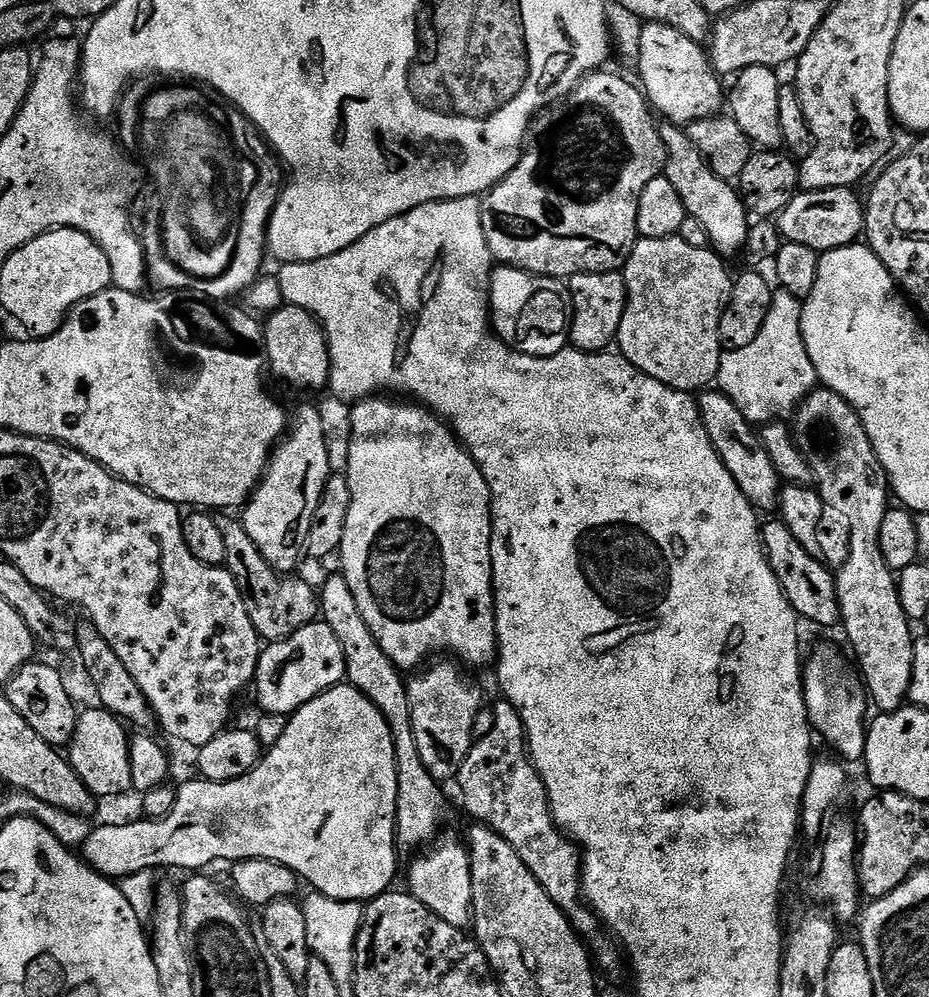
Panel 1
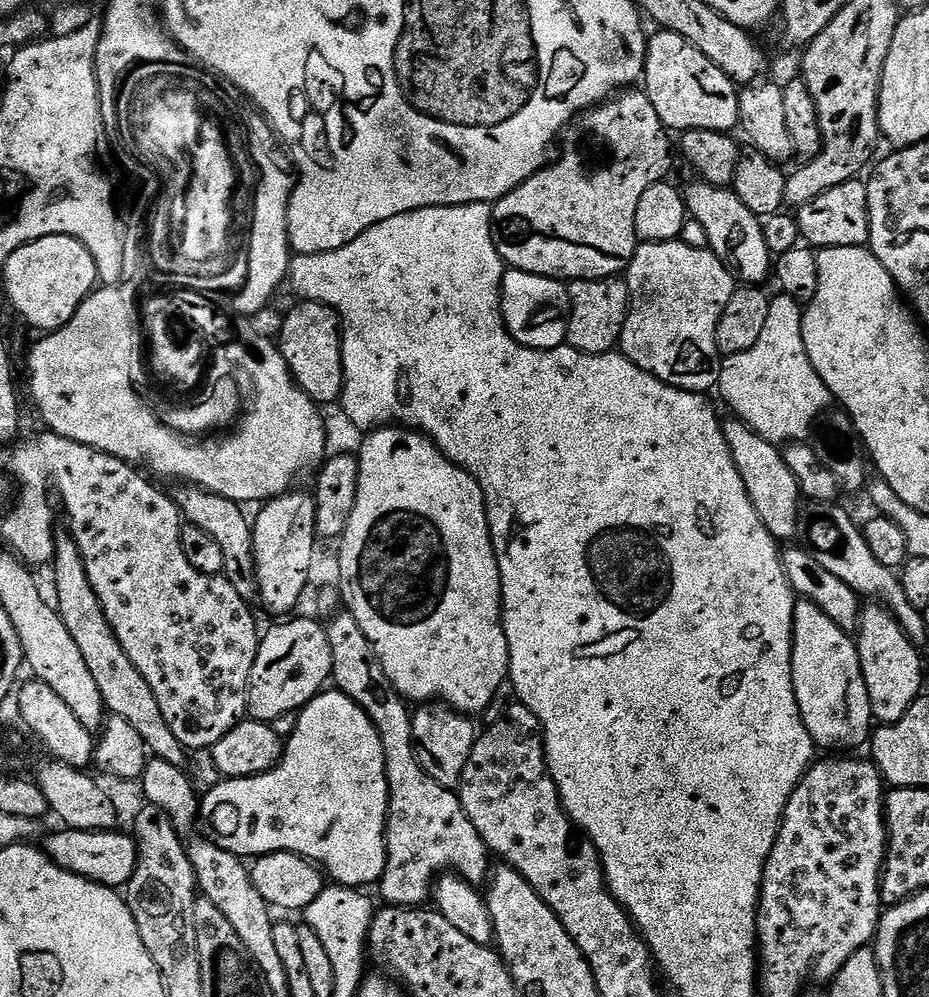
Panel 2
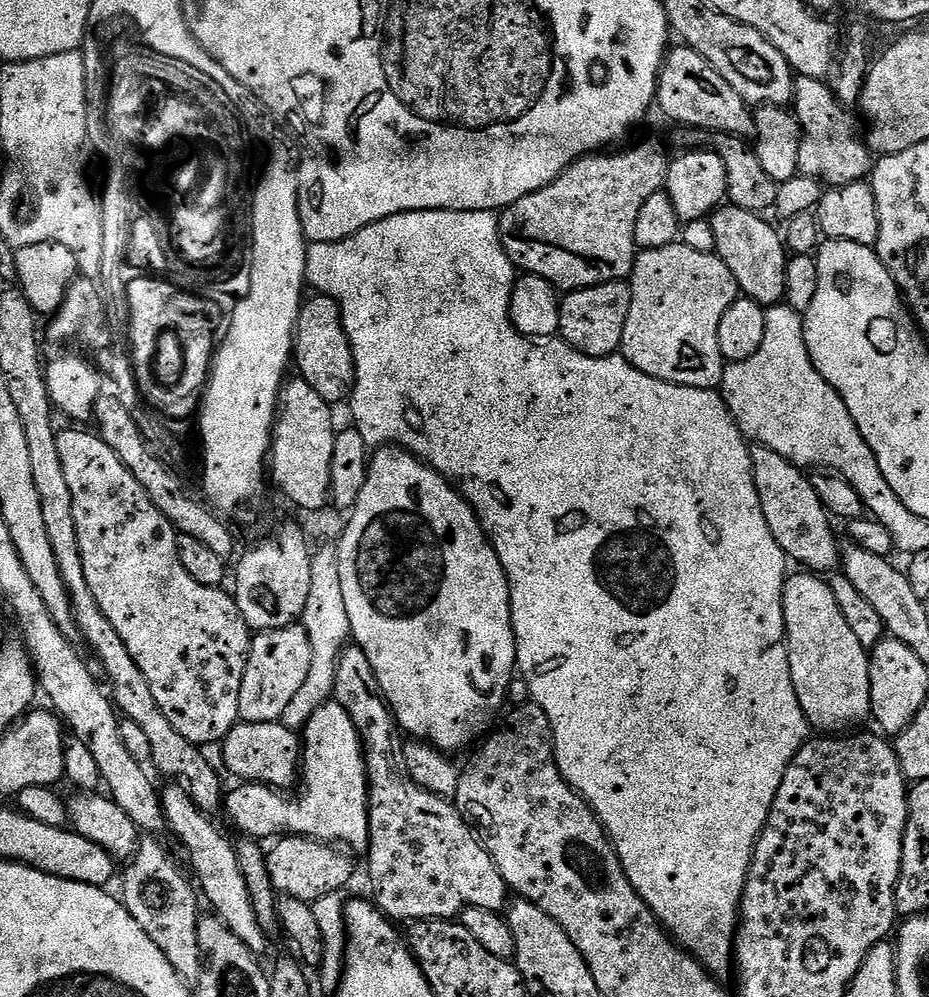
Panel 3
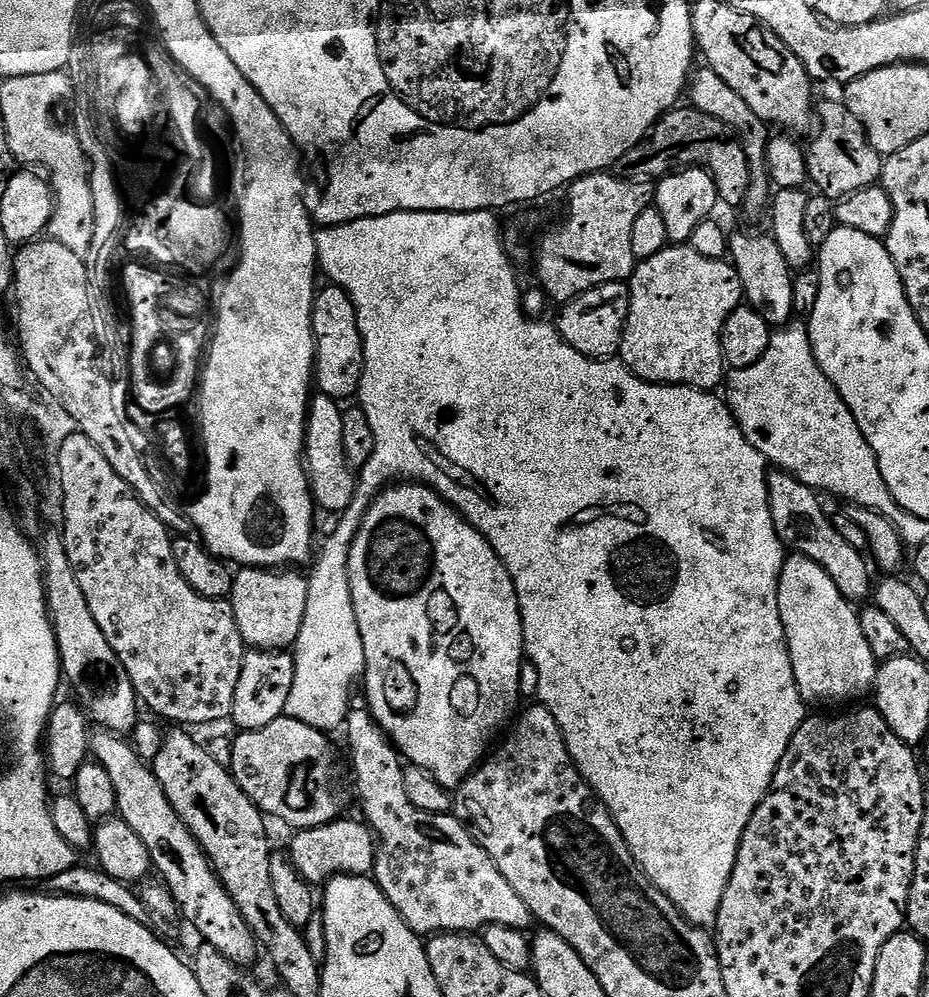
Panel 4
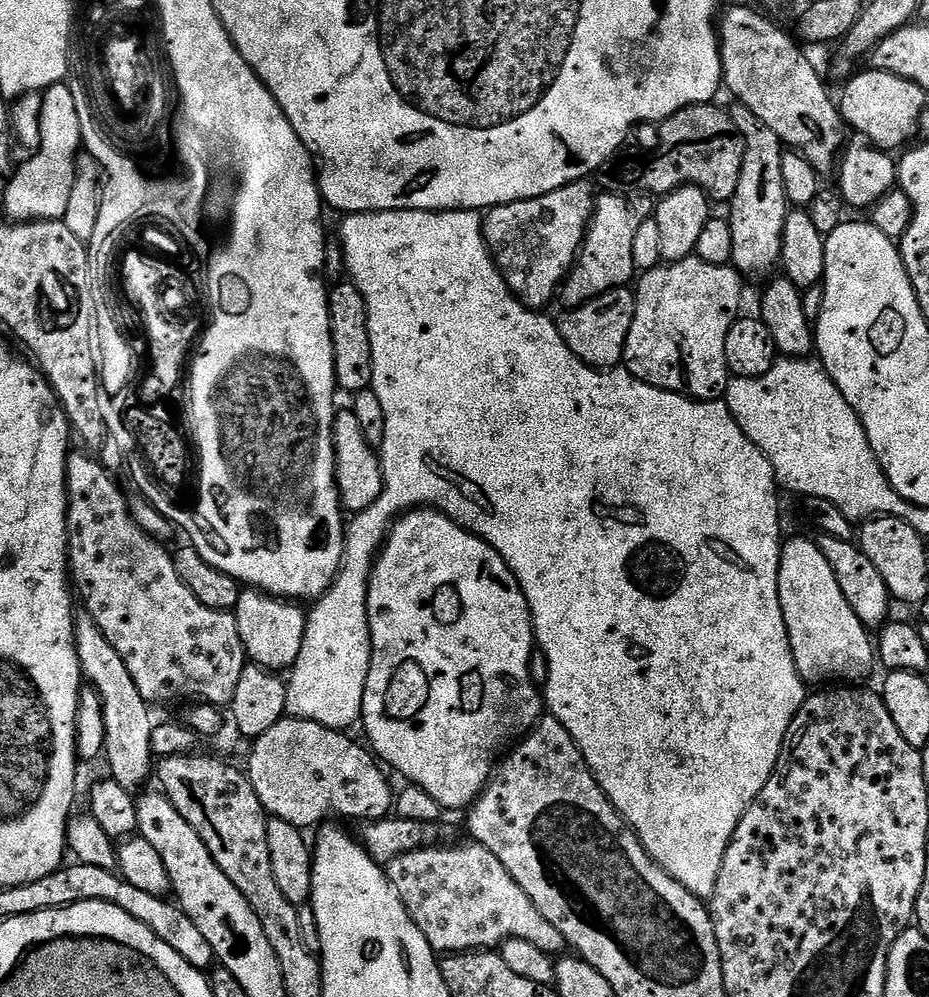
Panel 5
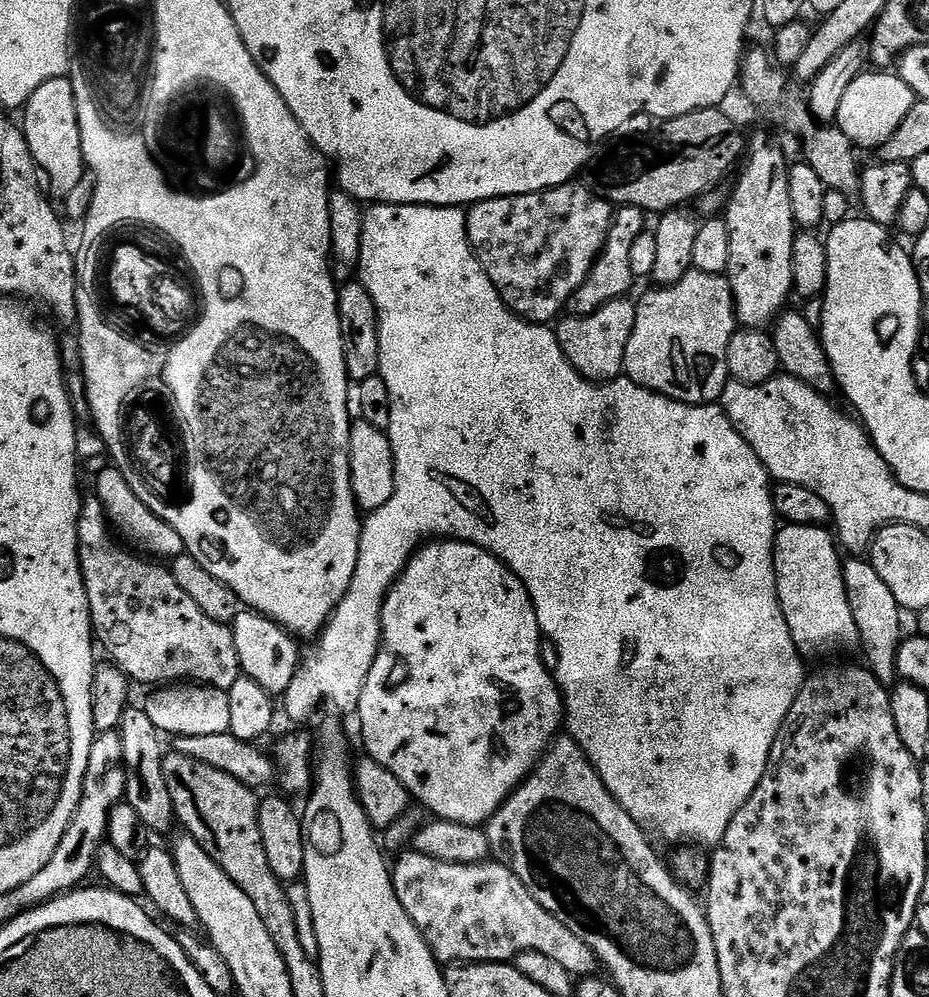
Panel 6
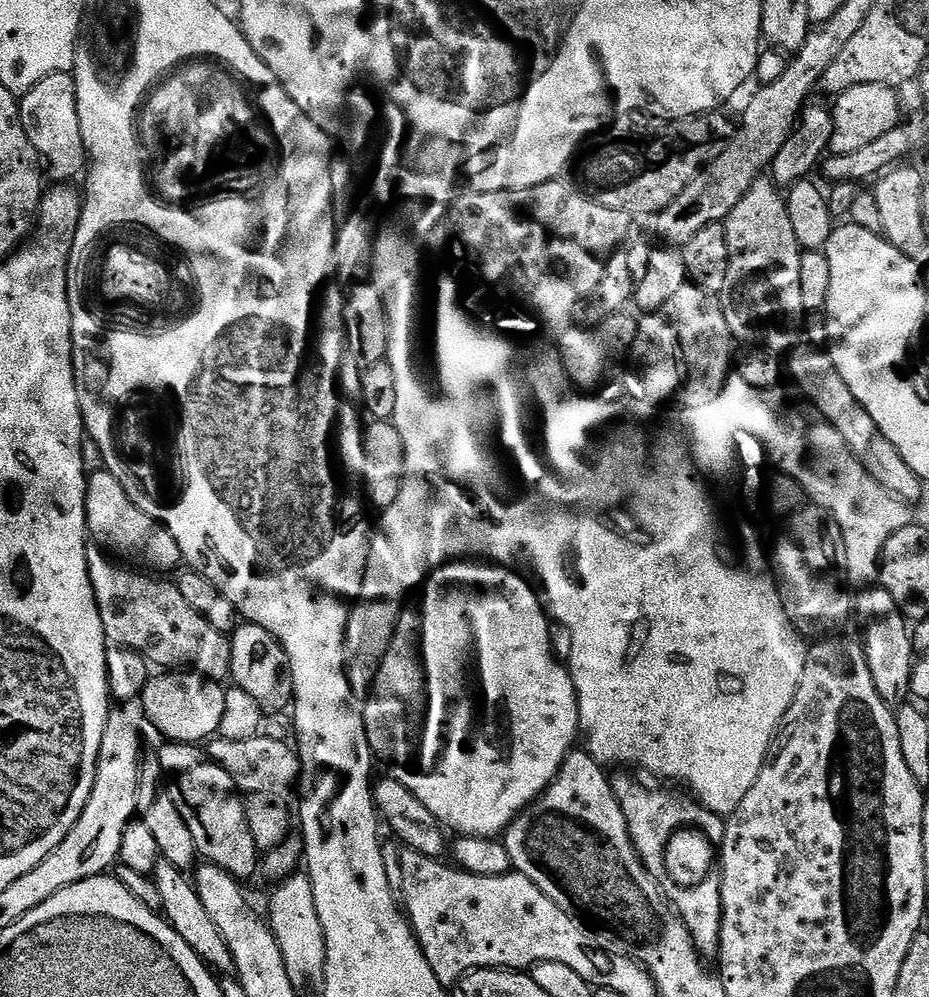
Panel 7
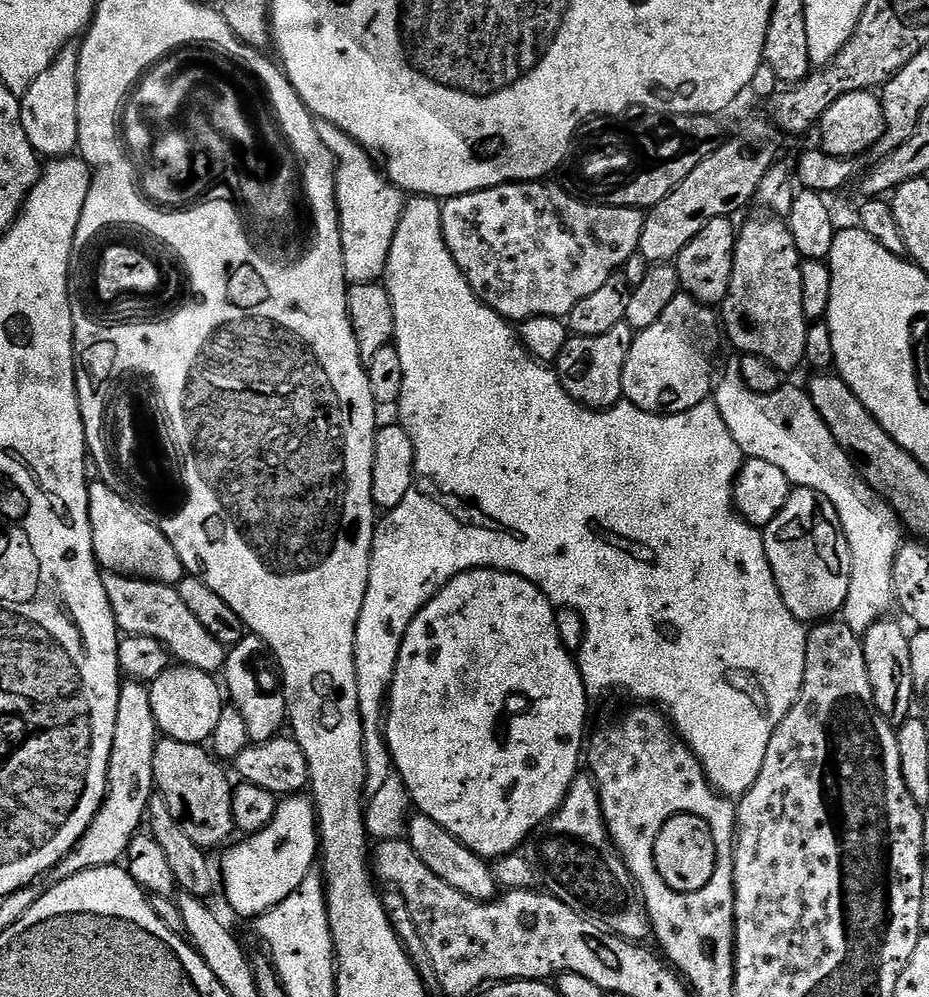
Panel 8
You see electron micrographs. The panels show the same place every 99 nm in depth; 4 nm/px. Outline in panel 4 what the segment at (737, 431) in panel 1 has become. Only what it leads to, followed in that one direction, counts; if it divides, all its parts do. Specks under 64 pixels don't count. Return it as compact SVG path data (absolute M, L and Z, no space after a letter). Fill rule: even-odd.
M776 470L768 477L768 497L776 537L785 549L792 548L788 550L818 562L818 566L822 566L822 570L830 574L834 586L838 586L838 590L848 600L859 602L873 595L873 569L865 553L859 548L850 546L850 542L842 538L842 534L836 529L833 517L831 515L828 517L824 513L824 508L820 505L821 497L815 488L806 486L788 472ZM864 556L866 561L864 561Z

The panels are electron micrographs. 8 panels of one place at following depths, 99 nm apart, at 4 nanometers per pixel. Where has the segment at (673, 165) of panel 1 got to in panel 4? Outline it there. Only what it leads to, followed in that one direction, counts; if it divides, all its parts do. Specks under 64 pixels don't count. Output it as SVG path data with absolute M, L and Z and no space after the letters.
M740 232L730 240L730 263L736 269L744 287L744 300L770 326L783 326L793 319L794 306L794 269L782 258L778 242L771 235L759 236L756 232Z

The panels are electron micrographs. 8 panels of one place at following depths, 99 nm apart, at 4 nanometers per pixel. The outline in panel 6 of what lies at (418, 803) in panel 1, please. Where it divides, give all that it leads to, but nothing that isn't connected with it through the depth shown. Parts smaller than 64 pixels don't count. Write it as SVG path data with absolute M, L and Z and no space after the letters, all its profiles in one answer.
M414 850L397 855L395 860L390 871L398 902L402 902L402 910L410 914L414 926L418 926L422 938L441 965L502 964L515 961L516 956L526 950L538 950L538 954L546 954L566 966L573 978L587 978L597 971L598 961L594 950L590 950L590 946L586 946L586 942L582 942L578 934L573 934L568 927L562 926L562 922L558 922L558 918L554 918L550 910L542 907L534 894L530 894L530 890L522 886L520 879L506 865L485 862L462 866L438 862Z

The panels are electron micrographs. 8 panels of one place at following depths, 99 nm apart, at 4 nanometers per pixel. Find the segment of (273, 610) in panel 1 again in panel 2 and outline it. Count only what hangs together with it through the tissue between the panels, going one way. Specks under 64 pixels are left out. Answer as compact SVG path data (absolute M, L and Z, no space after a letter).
M180 486L174 492L174 499L180 508L181 517L187 523L198 526L198 530L206 530L214 542L222 549L224 559L223 575L242 594L242 598L249 602L257 599L256 591L256 559L254 558L254 542L252 541L252 524L245 509L230 498L222 498L222 494L214 494L205 488L195 486Z

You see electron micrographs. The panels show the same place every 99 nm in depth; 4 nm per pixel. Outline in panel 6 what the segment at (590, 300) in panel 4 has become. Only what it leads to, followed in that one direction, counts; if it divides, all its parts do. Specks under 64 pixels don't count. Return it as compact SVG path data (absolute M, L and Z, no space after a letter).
M625 298L606 302L602 310L594 310L594 314L589 316L565 315L555 325L554 331L562 346L562 354L566 354L570 366L574 366L574 370L578 370L578 374L585 380L594 384L606 384L609 380L621 379L626 342L630 342L630 334L634 334L636 321L636 304L630 301L631 299Z

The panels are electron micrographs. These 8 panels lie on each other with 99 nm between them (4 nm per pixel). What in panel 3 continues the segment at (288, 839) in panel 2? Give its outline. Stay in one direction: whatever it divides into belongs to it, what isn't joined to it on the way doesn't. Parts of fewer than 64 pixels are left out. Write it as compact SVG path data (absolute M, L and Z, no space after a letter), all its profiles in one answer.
M335 702L323 704L302 729L302 784L300 800L291 800L283 791L269 788L266 784L241 783L227 793L226 812L232 824L245 837L308 836L312 840L347 846L353 853L368 851L368 771L364 765L364 746L360 735L346 710Z

